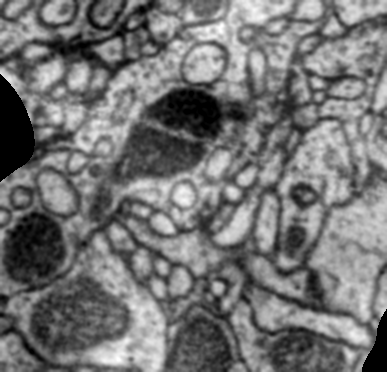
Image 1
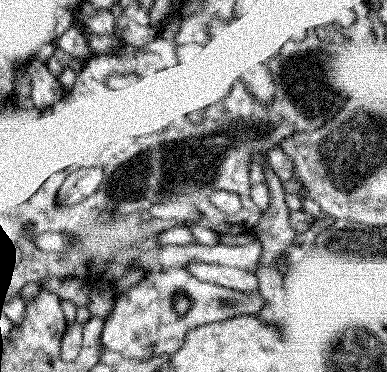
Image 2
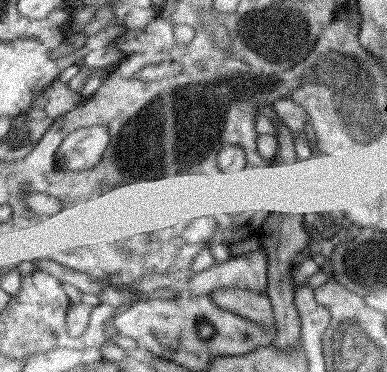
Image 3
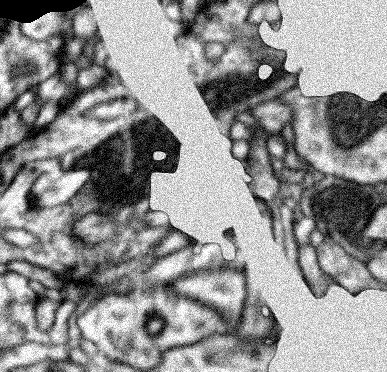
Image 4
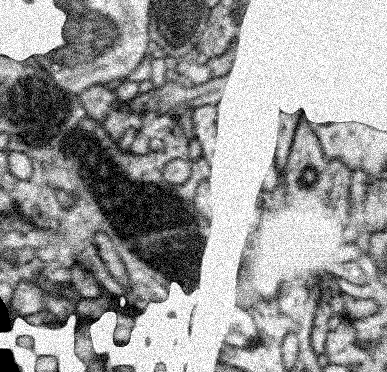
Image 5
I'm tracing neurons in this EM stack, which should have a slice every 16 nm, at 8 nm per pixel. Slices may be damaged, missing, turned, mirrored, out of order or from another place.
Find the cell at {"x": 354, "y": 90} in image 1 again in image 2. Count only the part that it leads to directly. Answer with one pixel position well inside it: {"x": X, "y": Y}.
{"x": 71, "y": 347}

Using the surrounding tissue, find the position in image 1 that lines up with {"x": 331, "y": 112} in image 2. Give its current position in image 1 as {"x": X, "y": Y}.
{"x": 47, "y": 279}

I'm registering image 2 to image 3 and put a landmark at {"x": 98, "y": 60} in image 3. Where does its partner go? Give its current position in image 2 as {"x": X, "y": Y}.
{"x": 69, "y": 48}

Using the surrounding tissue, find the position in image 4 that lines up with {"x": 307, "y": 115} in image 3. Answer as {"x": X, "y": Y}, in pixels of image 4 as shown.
{"x": 289, "y": 115}

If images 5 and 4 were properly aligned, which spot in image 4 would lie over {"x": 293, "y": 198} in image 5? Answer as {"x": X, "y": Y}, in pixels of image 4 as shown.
{"x": 135, "y": 301}

